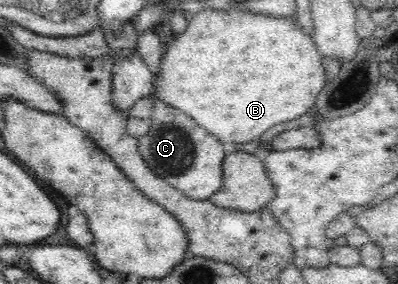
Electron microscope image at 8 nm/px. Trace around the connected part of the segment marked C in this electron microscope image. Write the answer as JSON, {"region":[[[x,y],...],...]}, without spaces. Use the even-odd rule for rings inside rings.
{"region":[[[149,99],[154,102],[151,130],[139,138],[139,153],[149,168],[170,186],[190,199],[204,201],[223,185],[222,164],[229,148],[217,142],[213,134],[207,134],[207,130],[197,126],[181,110],[169,107],[163,101]]]}

